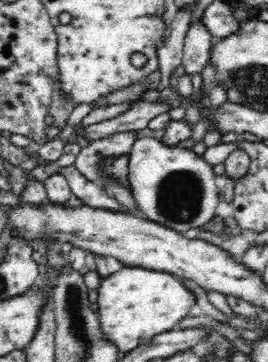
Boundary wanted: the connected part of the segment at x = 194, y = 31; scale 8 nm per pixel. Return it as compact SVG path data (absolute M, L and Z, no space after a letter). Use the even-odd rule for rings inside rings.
M202 21L189 27L184 39L182 57L183 71L190 78L208 65L209 50L213 42L212 35L205 29Z

